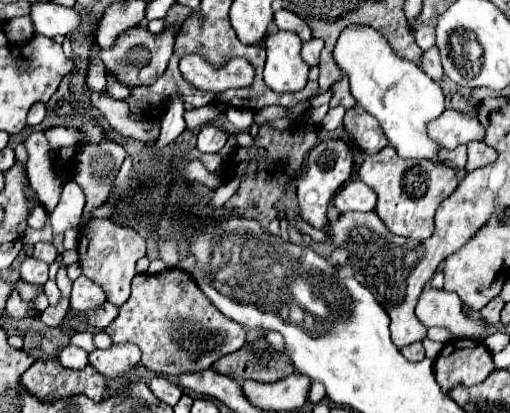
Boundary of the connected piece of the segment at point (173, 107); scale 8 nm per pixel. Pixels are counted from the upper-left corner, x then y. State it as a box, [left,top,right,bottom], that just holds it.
[154,96,186,156]

